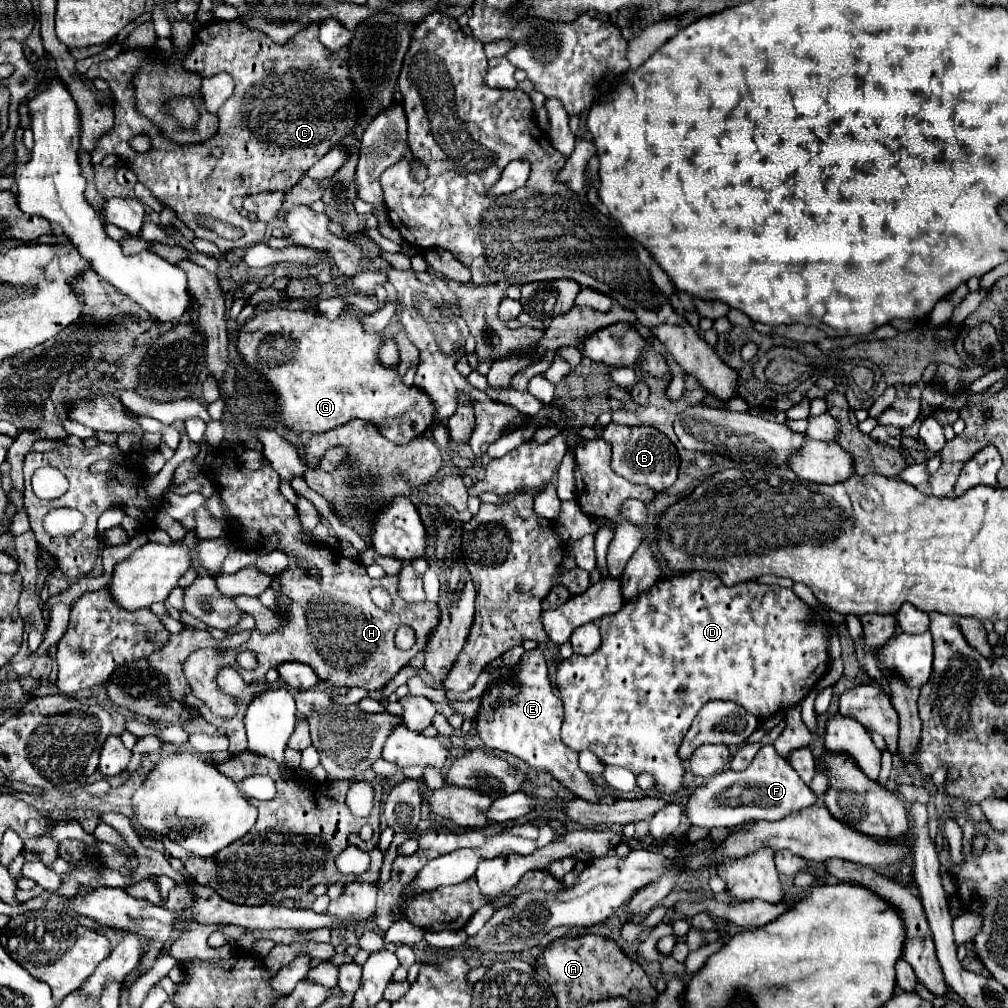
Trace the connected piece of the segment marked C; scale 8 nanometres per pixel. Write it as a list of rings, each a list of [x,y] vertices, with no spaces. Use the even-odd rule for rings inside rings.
[[[240,18],[202,24],[194,32],[182,66],[202,78],[220,72],[228,72],[234,78],[234,94],[218,110],[218,132],[202,144],[176,144],[138,112],[132,80],[142,62],[158,58],[154,50],[124,50],[114,60],[92,64],[86,80],[102,78],[114,94],[114,126],[96,142],[96,148],[90,152],[92,162],[100,162],[106,154],[118,156],[138,176],[138,182],[150,188],[164,206],[172,208],[198,238],[214,242],[224,254],[262,242],[266,224],[241,216],[232,206],[232,198],[256,192],[288,192],[316,160],[326,156],[356,128],[356,116],[352,104],[348,104],[352,102],[348,46],[340,52],[328,52],[318,40],[318,28],[320,24],[310,24],[310,28],[300,30],[288,44],[276,44],[264,32],[244,28],[244,20]],[[344,104],[348,106],[342,110]],[[142,132],[152,138],[152,150],[146,154],[132,150],[128,144],[132,136]],[[198,216],[210,216],[242,228],[244,238],[220,238],[214,230],[200,224]]]

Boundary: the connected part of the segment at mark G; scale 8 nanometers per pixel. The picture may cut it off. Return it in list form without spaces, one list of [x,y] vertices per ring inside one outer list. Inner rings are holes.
[[[260,306],[254,318],[244,324],[238,336],[238,352],[242,354],[246,366],[256,368],[268,378],[272,392],[278,396],[278,412],[274,416],[276,422],[292,432],[319,434],[334,430],[354,418],[364,418],[376,424],[382,436],[394,444],[408,444],[414,436],[424,434],[434,426],[436,418],[432,400],[424,390],[406,386],[396,368],[384,368],[384,364],[380,364],[376,350],[384,344],[384,336],[366,332],[362,324],[364,316],[366,314],[362,310],[348,308],[332,322],[318,310],[288,312],[282,308]]]

